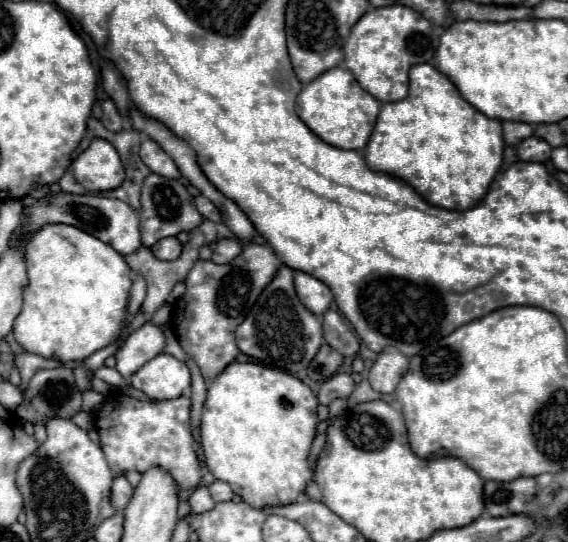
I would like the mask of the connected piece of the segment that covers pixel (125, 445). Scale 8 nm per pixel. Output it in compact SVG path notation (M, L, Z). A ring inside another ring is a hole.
M119 390L105 396L105 402L95 414L95 426L99 432L99 444L107 458L113 474L127 472L147 472L159 466L163 472L171 474L177 490L193 490L201 482L201 466L193 450L193 436L189 426L191 400L179 396L163 402L143 402L131 398Z

